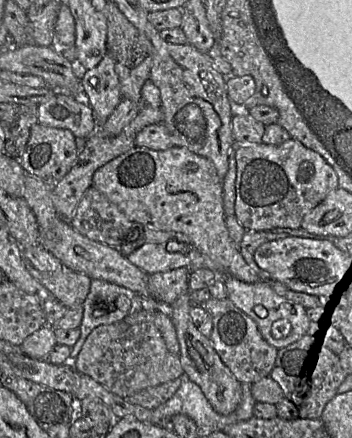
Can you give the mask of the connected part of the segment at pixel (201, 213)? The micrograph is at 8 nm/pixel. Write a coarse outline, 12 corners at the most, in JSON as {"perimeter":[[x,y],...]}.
{"perimeter":[[133,147],[92,186],[131,222],[187,235],[194,266],[260,277],[225,225],[222,180],[186,147]]}

